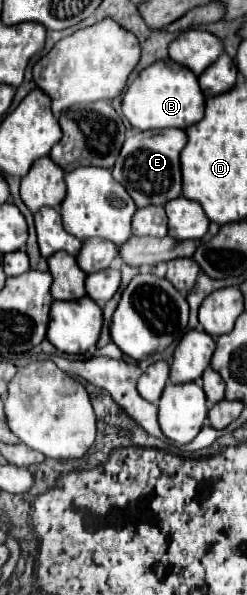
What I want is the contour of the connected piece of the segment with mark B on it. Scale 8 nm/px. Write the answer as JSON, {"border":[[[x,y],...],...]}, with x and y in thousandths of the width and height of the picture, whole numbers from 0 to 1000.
{"border":[[[644,101],[587,118],[514,145],[498,158],[498,192],[530,212],[563,218],[636,215],[765,215],[830,195],[830,161],[806,148],[798,128],[765,114],[733,114],[692,101]]]}

